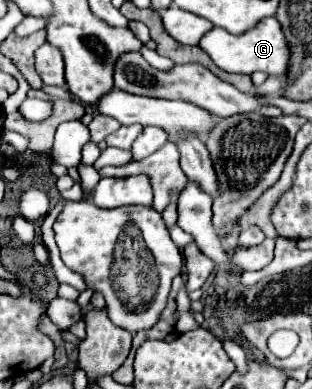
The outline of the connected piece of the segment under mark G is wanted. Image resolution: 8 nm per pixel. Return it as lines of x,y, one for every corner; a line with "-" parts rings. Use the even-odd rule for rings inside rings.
266,17
260,21
252,31
242,35
232,35
220,27
214,27
210,33
204,35
200,41
200,47
212,57
212,61
228,71
228,73
246,73
252,75
254,71
262,71
268,75
286,75
288,73
288,61
290,61
290,49
288,41
284,37
284,31
280,29
280,23
276,17

